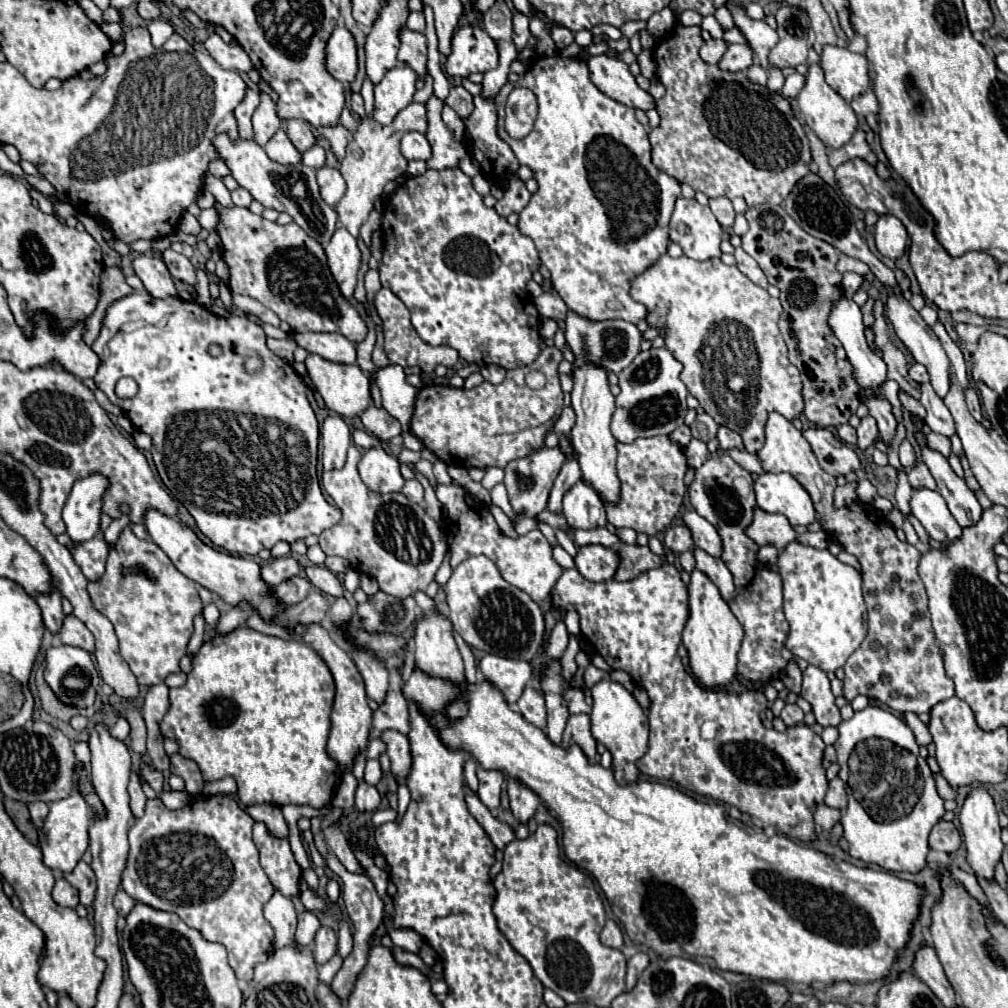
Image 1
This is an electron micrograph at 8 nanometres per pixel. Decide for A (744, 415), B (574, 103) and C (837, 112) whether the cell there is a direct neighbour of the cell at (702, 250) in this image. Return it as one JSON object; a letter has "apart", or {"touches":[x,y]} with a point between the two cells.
{"A":{"touches":[700,260]},"B":{"touches":[671,216]},"C":"apart"}

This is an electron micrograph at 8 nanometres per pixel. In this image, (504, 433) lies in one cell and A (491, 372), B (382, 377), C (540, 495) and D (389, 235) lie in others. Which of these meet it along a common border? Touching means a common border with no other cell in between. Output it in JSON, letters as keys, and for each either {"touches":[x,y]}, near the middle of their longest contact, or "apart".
{"A":{"touches":[499,382]},"B":{"touches":[413,409]},"C":{"touches":[523,456]},"D":{"touches":[529,364]}}

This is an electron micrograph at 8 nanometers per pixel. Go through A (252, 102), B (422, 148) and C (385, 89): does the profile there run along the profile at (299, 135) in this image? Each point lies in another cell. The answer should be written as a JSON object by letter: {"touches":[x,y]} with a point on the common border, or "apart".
{"A":"apart","B":"apart","C":"apart"}

